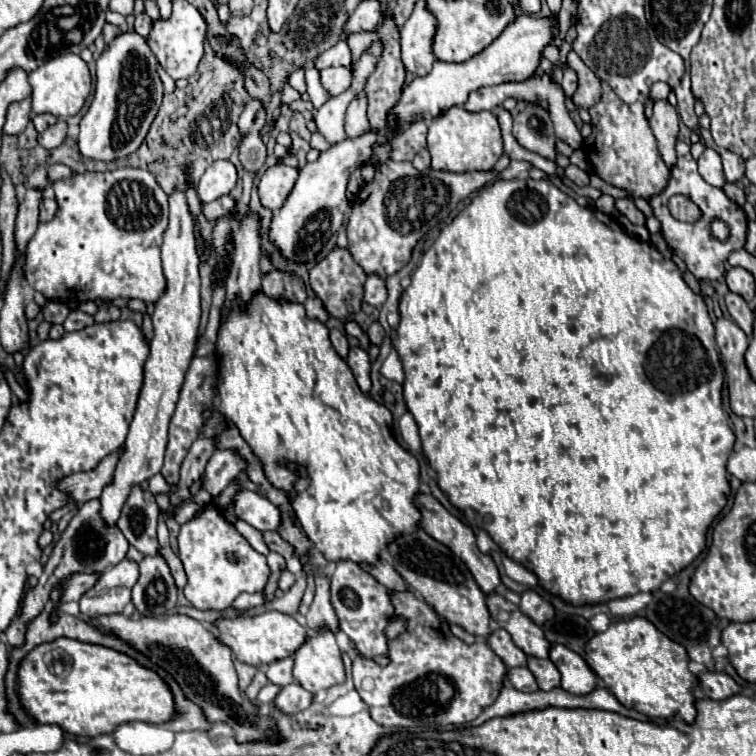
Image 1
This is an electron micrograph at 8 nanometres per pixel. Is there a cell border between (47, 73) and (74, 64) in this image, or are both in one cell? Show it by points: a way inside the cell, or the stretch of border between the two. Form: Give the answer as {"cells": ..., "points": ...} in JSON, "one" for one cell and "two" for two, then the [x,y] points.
{"cells":"one","points":[[60,69]]}

